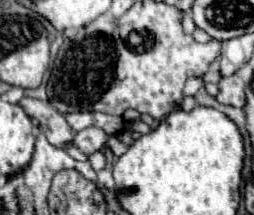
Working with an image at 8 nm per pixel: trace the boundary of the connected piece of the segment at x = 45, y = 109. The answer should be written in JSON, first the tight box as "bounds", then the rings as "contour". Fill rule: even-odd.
{"bounds":[19,96,75,146],"contour":[[[23,96],[23,98],[19,100],[19,106],[21,106],[31,118],[37,118],[39,128],[43,130],[43,134],[47,136],[47,140],[49,140],[53,146],[63,146],[65,142],[73,142],[73,136],[75,136],[75,134],[73,134],[73,130],[69,128],[65,116],[59,114],[49,102]]]}

